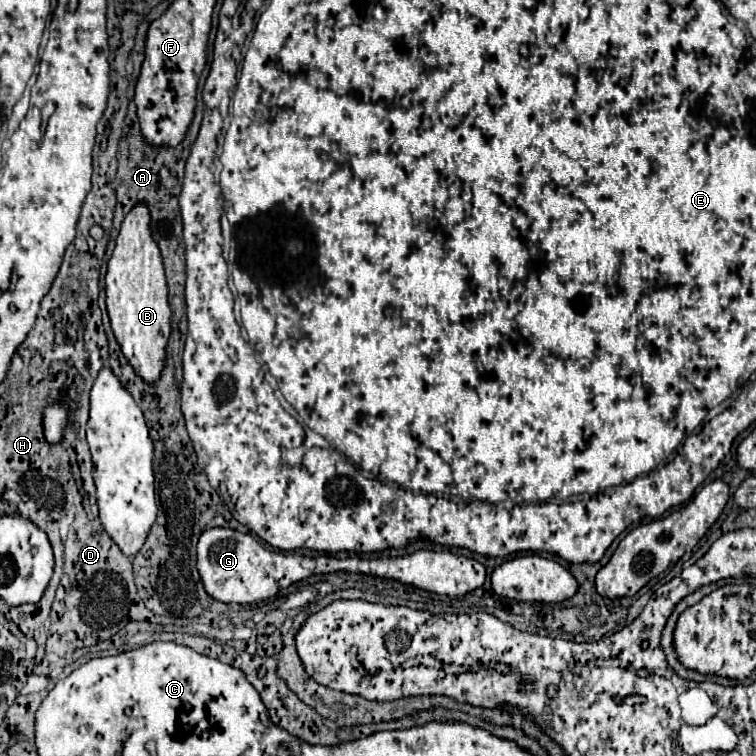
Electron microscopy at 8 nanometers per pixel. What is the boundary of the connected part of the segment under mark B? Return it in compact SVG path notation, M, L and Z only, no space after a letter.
M137 205L123 221L117 247L107 265L105 277L107 313L115 339L135 373L153 385L165 369L165 347L171 335L171 309L167 303L167 283L159 247L149 233L149 209Z

